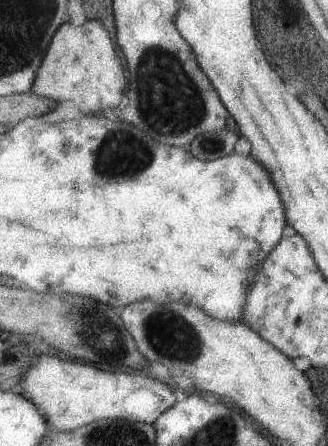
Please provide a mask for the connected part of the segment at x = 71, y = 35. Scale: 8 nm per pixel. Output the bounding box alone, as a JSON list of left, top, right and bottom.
[32,20,124,115]

